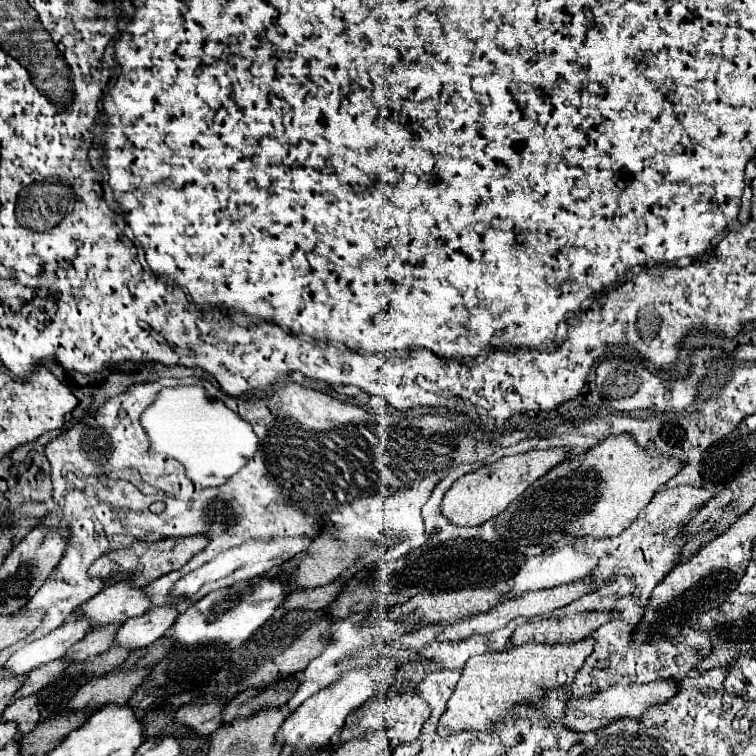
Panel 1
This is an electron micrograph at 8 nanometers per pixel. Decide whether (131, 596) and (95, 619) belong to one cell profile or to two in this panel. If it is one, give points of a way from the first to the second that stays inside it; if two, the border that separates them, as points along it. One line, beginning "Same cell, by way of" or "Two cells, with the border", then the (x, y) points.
Same cell, by way of (111, 604)

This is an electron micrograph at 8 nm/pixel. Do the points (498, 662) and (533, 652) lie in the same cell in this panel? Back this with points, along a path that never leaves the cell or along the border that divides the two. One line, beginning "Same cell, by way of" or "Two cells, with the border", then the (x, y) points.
Same cell, by way of (510, 659)

